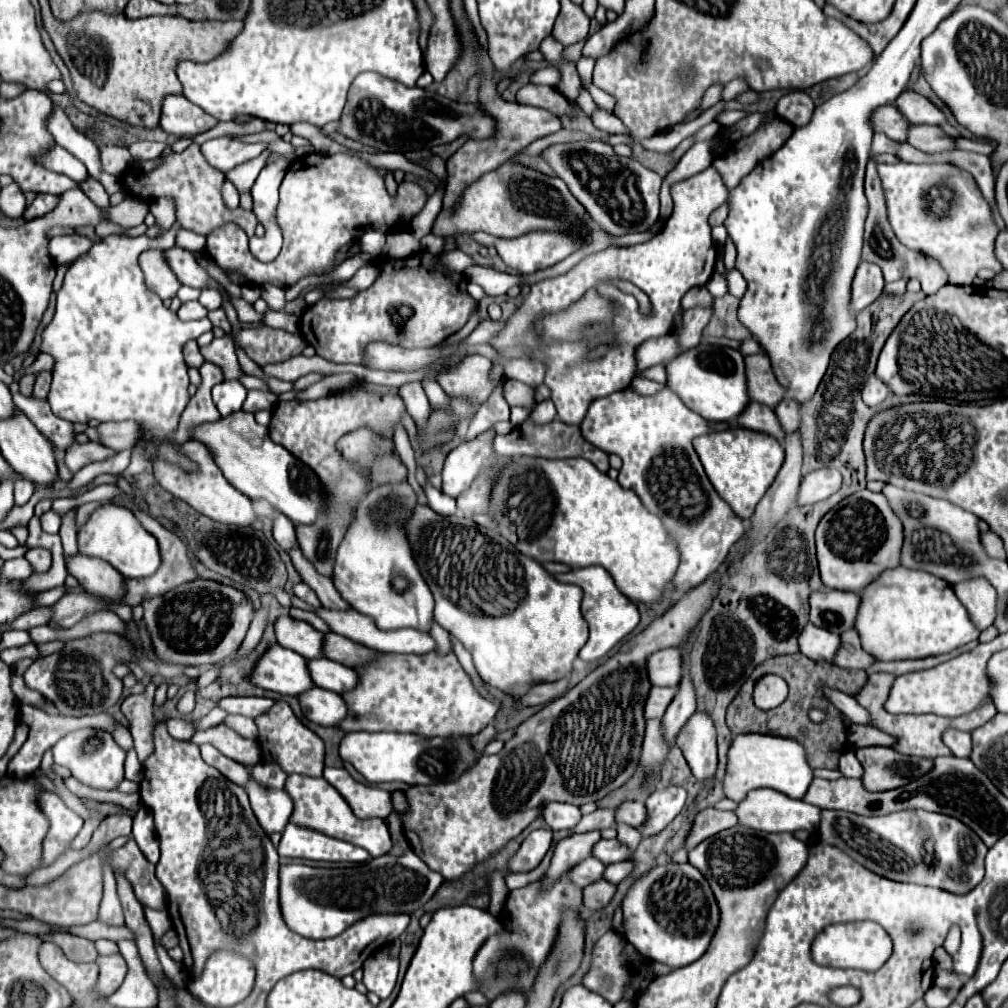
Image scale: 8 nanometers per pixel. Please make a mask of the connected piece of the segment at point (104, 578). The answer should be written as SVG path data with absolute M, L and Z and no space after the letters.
M77 553L67 561L67 571L77 577L77 581L89 591L91 595L105 597L111 601L119 601L127 593L127 581L125 577L115 571L107 561L85 557Z

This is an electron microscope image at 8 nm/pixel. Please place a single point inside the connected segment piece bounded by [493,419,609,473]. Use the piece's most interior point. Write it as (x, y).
(556, 440)

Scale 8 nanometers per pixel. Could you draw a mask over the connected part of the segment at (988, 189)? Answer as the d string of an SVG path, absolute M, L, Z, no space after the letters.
M913 149L913 161L915 163L951 163L967 173L973 175L975 183L979 185L983 197L993 207L995 205L995 175L991 171L991 161L987 155L971 153L971 151L945 151L939 155L925 155L917 149Z

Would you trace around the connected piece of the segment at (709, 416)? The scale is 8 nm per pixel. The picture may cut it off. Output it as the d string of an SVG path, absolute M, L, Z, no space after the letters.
M701 345L667 363L667 385L707 421L733 421L751 403L743 355L725 345Z

